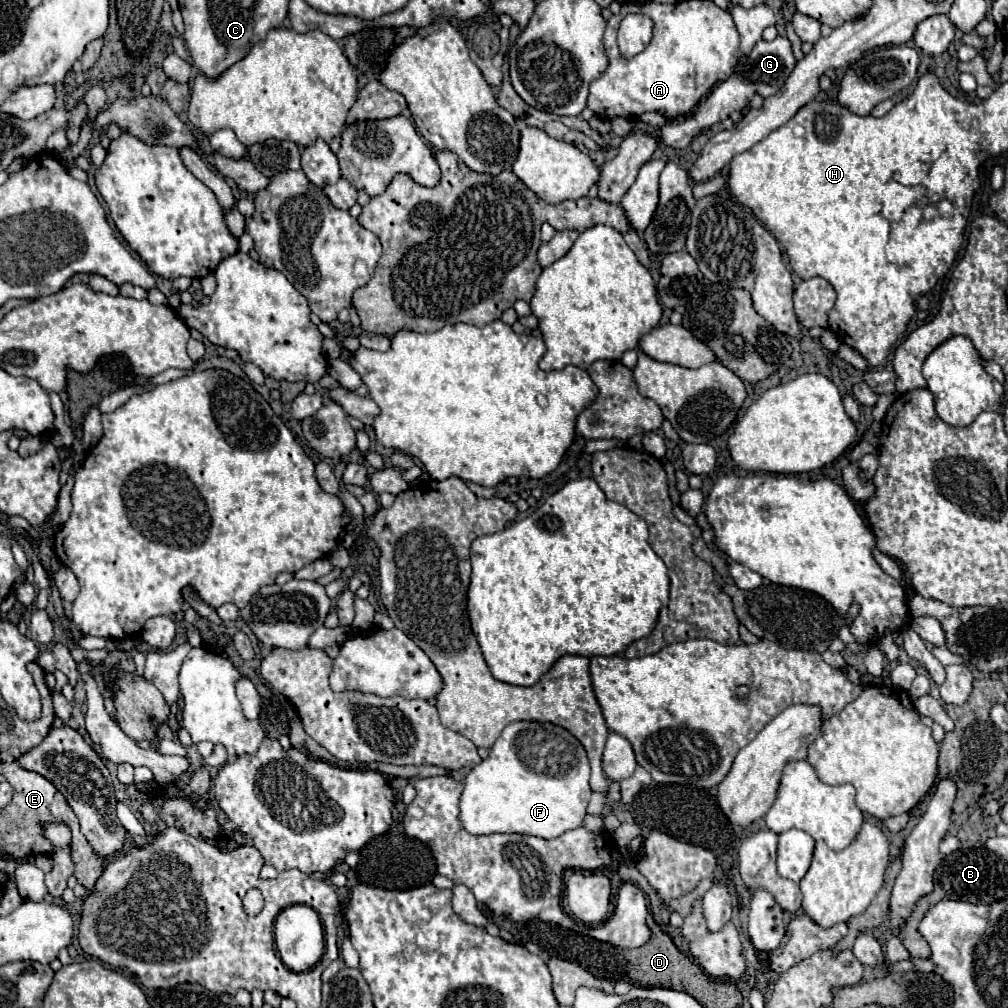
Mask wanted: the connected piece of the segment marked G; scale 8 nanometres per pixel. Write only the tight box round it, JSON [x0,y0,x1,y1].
[660,36,796,150]

